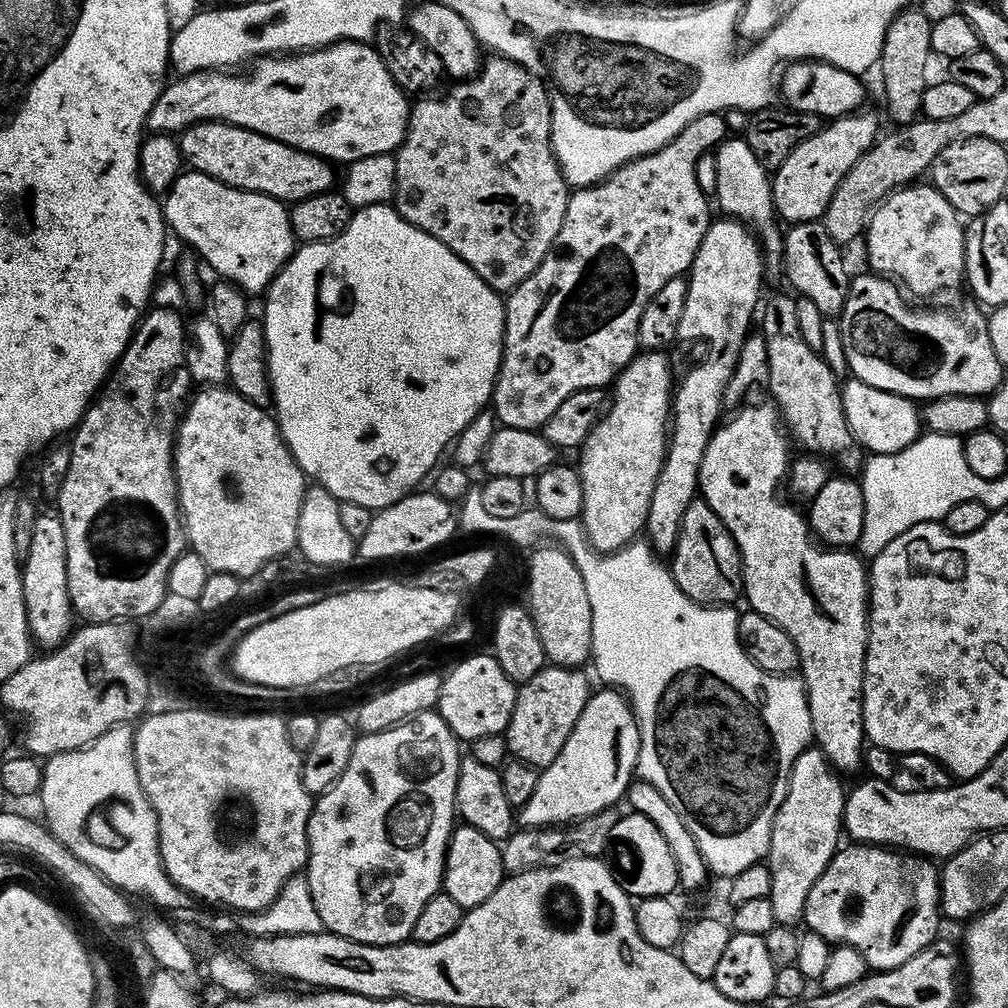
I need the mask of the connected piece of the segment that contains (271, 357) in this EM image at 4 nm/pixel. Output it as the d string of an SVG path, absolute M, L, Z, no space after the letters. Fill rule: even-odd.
M368 202L363 206L357 207L353 211L352 221L346 226L346 230L342 230L342 234L338 234L333 240L305 244L295 249L292 256L289 257L284 267L281 268L266 289L266 295L263 297L263 300L265 300L262 323L266 345L267 375L270 377L271 395L274 397L274 415L279 423L280 433L284 435L284 441L288 443L288 449L292 451L292 456L296 459L296 465L303 470L305 477L312 479L313 476L316 479L313 481L319 487L324 488L330 494L334 494L336 500L341 502L358 502L358 506L366 506L373 510L379 510L390 506L394 502L398 502L401 498L407 496L409 492L413 491L419 485L416 483L428 471L431 473L437 467L436 459L443 452L445 455L446 449L455 441L457 433L461 432L478 413L485 411L486 405L492 398L492 389L496 386L496 375L500 373L500 357L504 355L504 310L506 304L502 299L501 293L494 291L473 268L466 266L466 262L462 262L462 258L458 258L445 244L438 242L438 238L434 238L430 234L418 230L410 222L406 222L391 203L372 203L376 202Z

